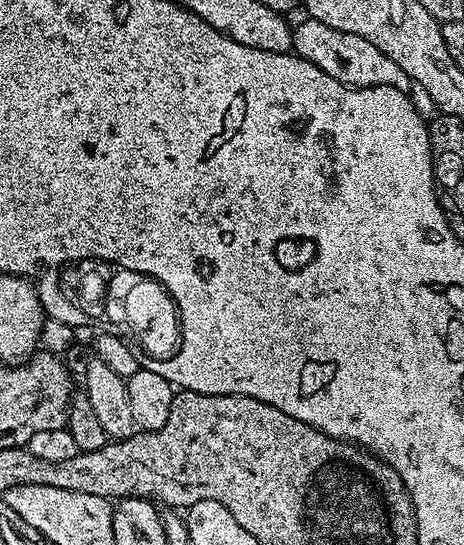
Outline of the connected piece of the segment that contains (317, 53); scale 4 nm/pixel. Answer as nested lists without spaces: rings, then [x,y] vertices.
[[[305,19],[299,25],[293,26],[293,52],[306,61],[316,63],[322,71],[332,75],[337,81],[350,86],[352,89],[367,89],[373,85],[387,85],[397,89],[409,90],[412,82],[410,76],[392,59],[382,56],[382,53],[368,39],[360,35],[352,35],[348,31],[336,31],[336,27],[328,27],[328,23],[320,23],[313,19]]]

